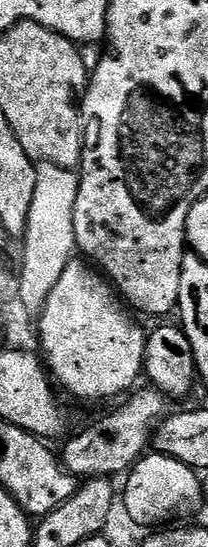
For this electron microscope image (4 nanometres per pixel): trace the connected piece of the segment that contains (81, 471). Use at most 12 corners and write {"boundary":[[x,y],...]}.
{"boundary":[[139,389],[67,442],[62,463],[87,479],[127,473],[165,415]]}

